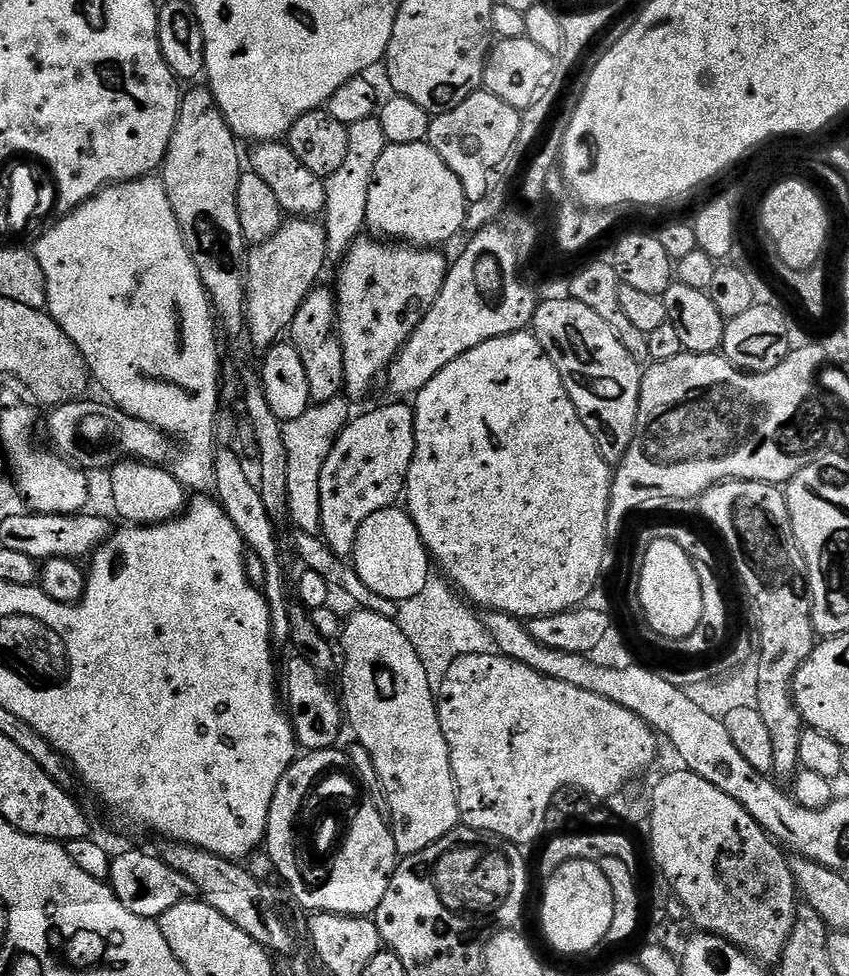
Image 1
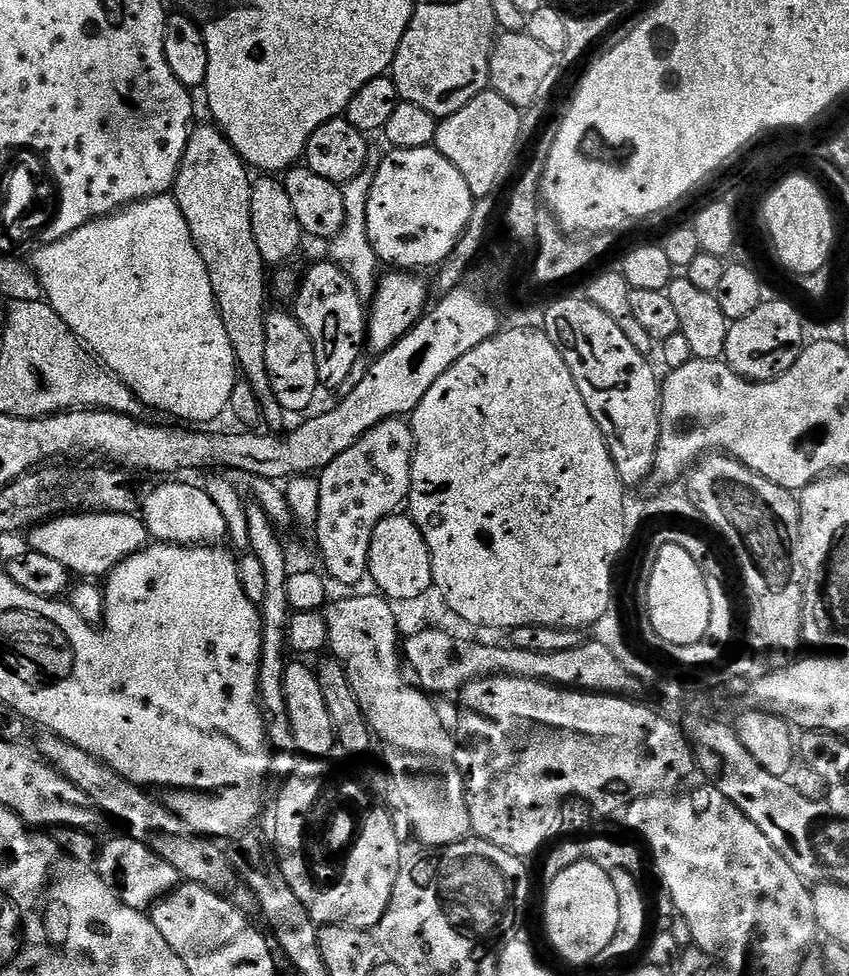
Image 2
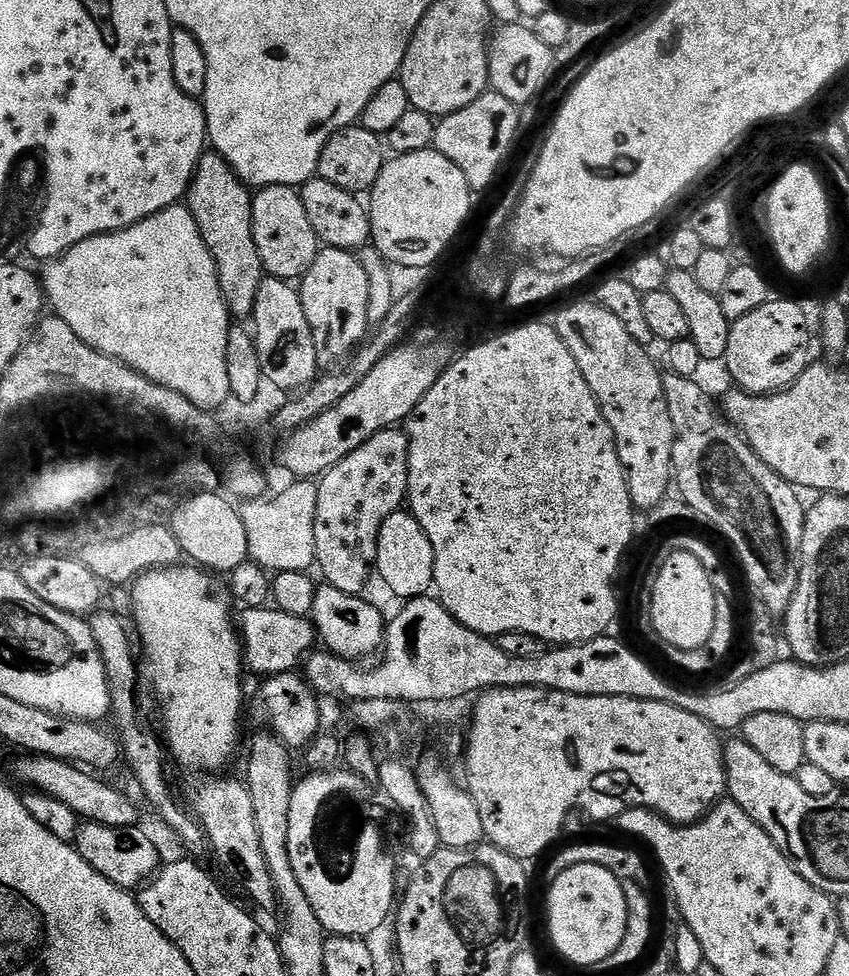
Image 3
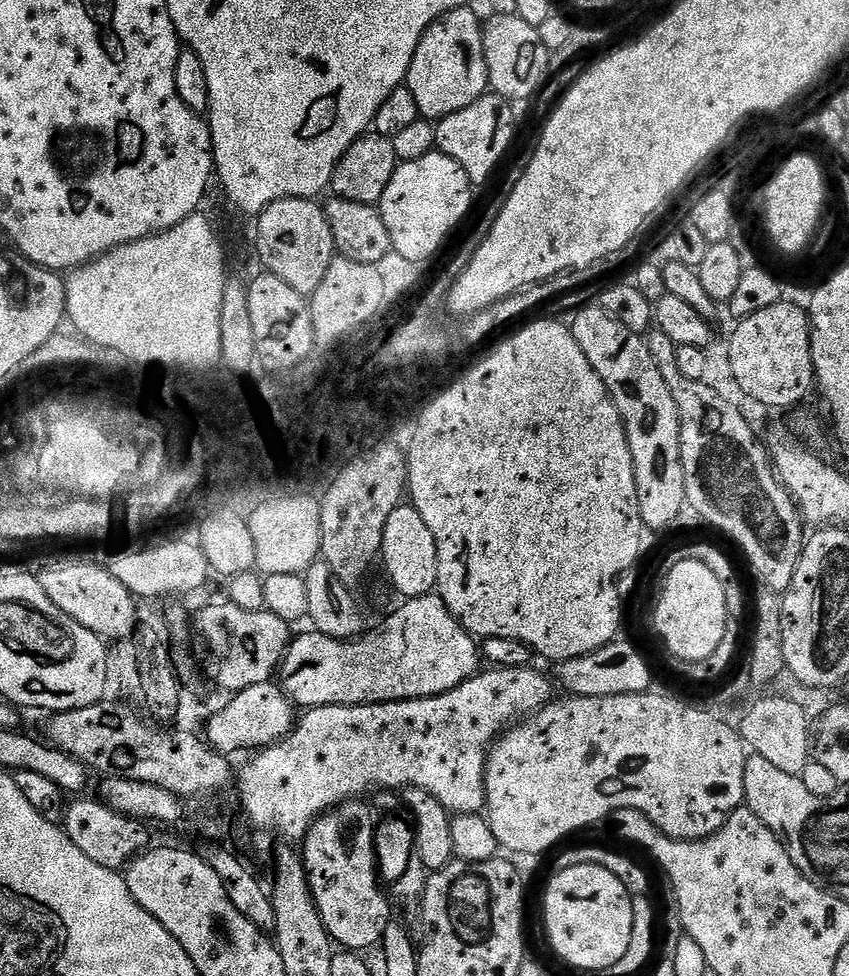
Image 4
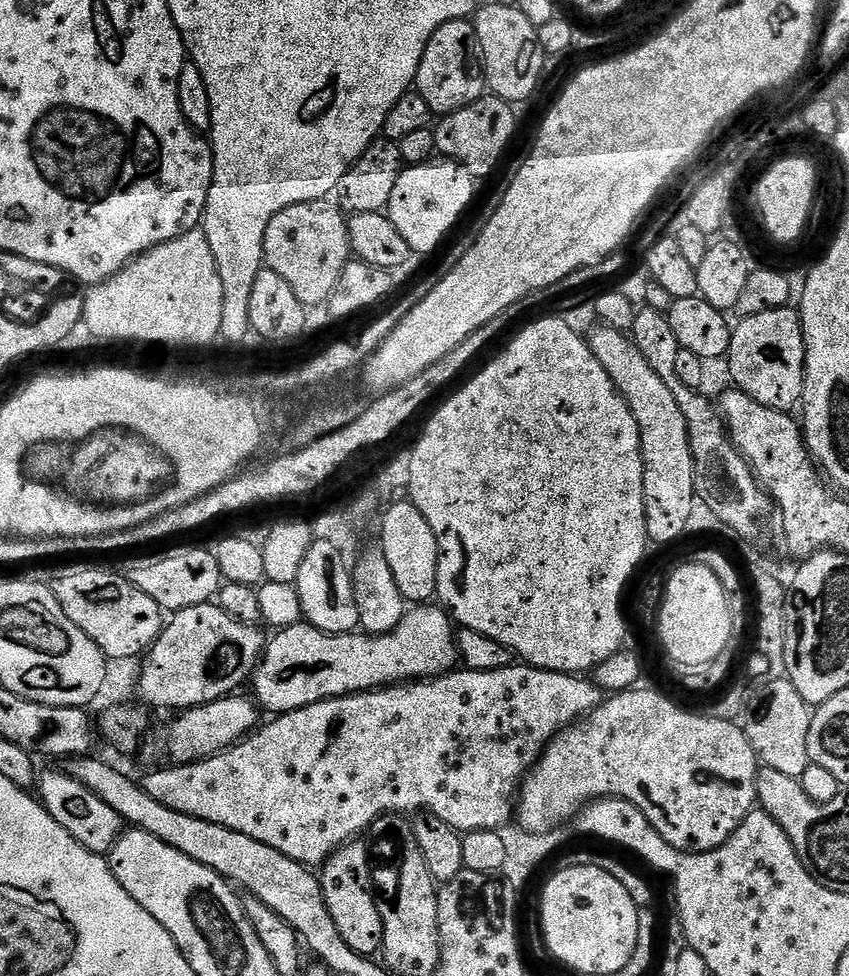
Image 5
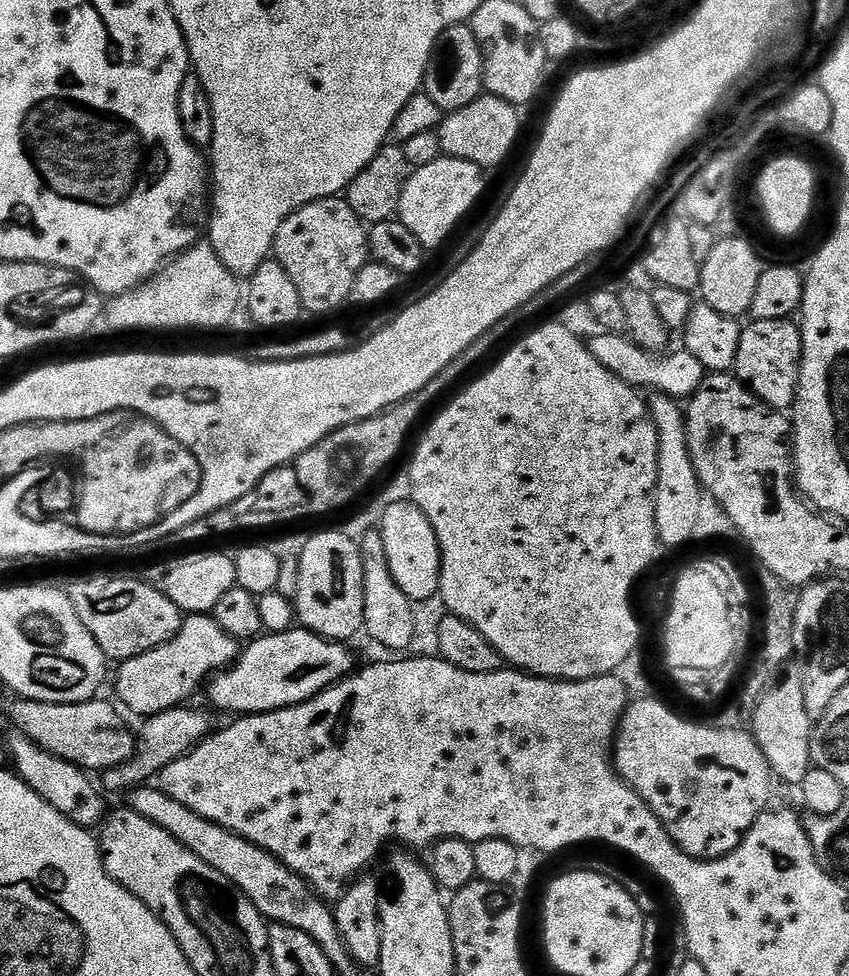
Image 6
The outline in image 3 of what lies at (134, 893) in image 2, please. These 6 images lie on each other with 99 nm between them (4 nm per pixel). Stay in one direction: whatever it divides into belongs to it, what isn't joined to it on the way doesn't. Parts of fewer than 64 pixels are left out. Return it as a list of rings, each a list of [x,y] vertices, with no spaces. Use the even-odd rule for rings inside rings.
[[[91,822],[81,823],[80,832],[75,838],[77,854],[86,858],[102,878],[114,882],[114,886],[129,890],[139,889],[155,877],[161,867],[160,852],[156,844],[143,832],[143,827],[115,828]]]

